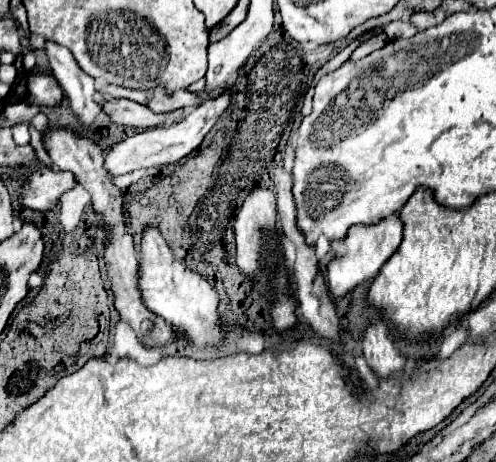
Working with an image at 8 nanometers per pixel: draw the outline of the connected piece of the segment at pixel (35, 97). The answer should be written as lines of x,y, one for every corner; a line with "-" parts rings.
36,74
28,78
28,100
36,106
56,106
62,100
62,90
56,78
46,74

